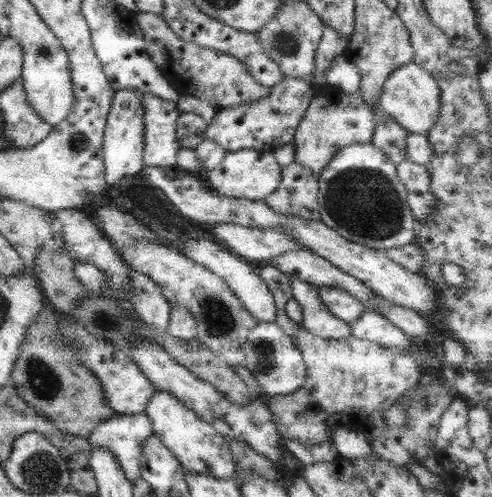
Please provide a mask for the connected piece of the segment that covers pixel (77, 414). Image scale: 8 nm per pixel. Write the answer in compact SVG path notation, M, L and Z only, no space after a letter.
M46 306L33 322L34 324L28 328L20 359L16 360L16 364L14 364L9 384L20 393L20 398L24 399L32 409L36 409L40 415L44 415L58 430L87 438L92 429L118 413L114 413L106 405L104 389L102 389L98 377L92 371L88 371L88 368L79 364L76 358L72 358L70 350L60 340L60 334L56 332L56 325L59 322L57 311Z

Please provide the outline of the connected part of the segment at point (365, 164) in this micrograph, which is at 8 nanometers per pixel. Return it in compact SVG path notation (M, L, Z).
M370 143L341 148L317 177L320 220L342 238L371 249L398 248L412 243L419 222L407 201L407 188L397 177L395 164Z

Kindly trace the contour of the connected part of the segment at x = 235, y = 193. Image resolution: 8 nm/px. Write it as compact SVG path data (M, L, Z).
M252 148L228 151L223 161L216 165L216 168L206 172L205 182L212 190L221 195L262 201L280 186L282 169L283 166L276 162L274 152Z

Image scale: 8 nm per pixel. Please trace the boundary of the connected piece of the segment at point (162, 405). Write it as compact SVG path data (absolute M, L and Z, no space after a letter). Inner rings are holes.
M156 389L154 395L144 415L152 422L153 434L180 461L183 470L200 476L212 476L216 480L234 479L237 467L229 449L229 439L168 392Z

